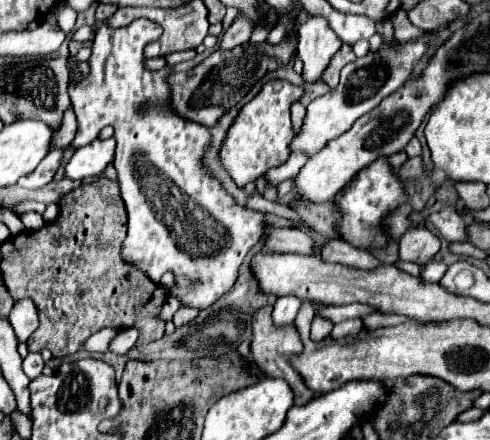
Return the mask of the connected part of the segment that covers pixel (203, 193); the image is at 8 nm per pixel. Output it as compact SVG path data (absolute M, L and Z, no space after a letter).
M143 18L131 22L127 28L117 30L109 30L105 24L99 26L93 40L93 54L87 60L89 74L83 78L83 82L69 86L71 104L77 116L77 134L73 142L69 146L51 150L47 158L17 184L23 188L41 188L49 184L61 166L65 150L83 148L93 142L105 126L113 126L117 140L117 182L129 218L127 238L121 246L121 260L141 270L153 282L159 282L165 272L173 272L177 284L175 296L181 300L183 306L201 310L215 304L223 294L233 288L243 258L263 234L265 218L261 212L247 212L245 208L241 208L213 176L213 172L205 166L203 156L211 146L211 132L209 128L195 124L169 108L171 86L167 78L173 74L173 70L169 66L163 66L161 70L149 70L145 66L143 50L149 42L159 38L159 30L159 24Z

